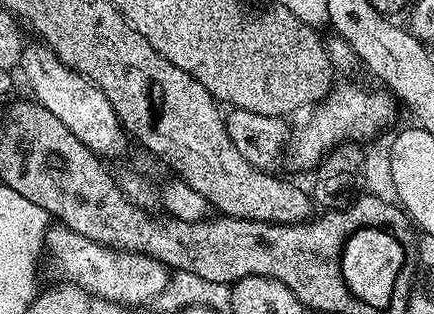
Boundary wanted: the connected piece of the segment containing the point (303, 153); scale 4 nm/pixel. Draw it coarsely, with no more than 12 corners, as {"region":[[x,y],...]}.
{"region":[[339,87],[295,128],[286,159],[311,172],[328,152],[396,119],[387,90]]}

